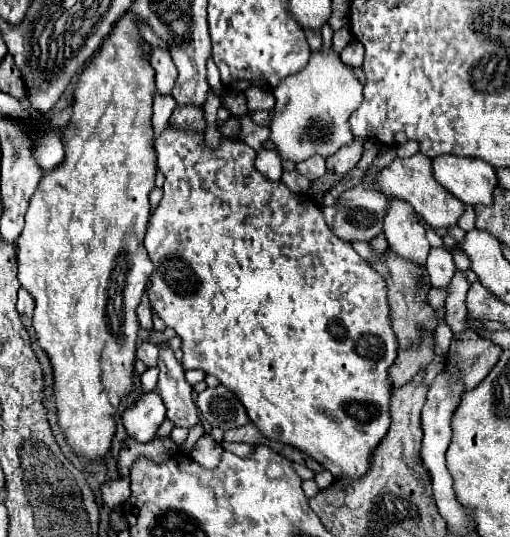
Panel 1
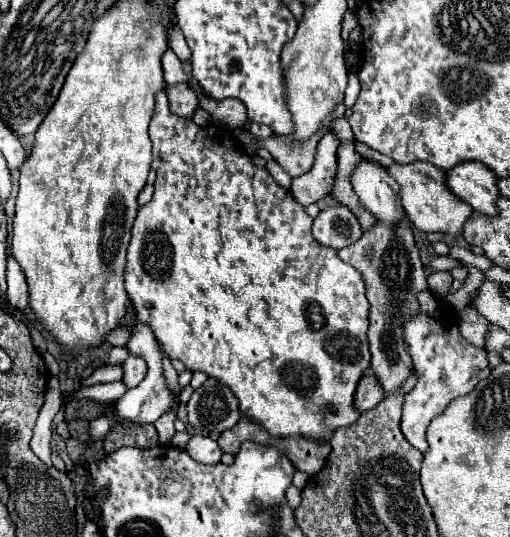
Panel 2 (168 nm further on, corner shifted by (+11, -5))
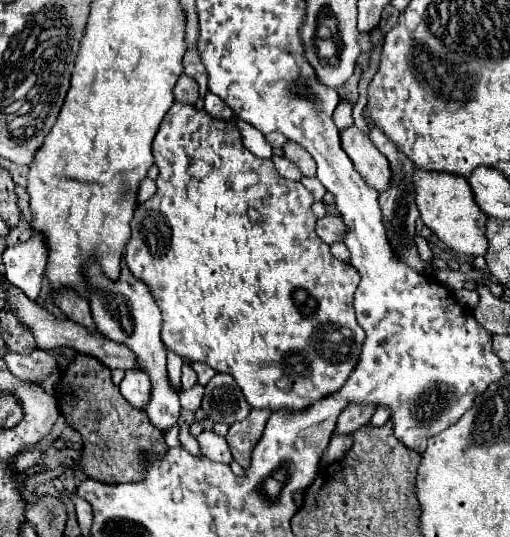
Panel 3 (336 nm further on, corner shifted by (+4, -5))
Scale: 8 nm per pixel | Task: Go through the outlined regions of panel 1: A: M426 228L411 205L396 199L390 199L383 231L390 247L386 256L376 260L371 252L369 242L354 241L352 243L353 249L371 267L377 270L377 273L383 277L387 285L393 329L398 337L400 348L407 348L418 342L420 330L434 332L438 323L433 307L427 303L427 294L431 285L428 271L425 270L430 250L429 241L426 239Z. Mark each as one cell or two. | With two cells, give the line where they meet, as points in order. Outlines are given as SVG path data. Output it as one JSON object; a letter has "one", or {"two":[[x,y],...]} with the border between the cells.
{"A":{"two":[[390,247],[403,258],[424,269]]}}

